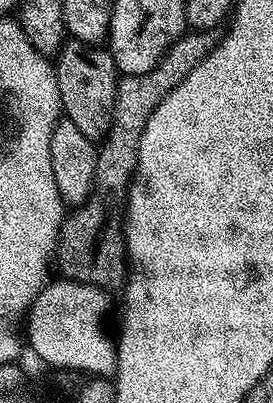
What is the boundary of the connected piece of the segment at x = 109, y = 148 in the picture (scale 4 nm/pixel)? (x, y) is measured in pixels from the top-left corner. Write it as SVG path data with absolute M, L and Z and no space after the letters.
M214 30L185 32L161 55L159 63L149 72L120 77L111 127L107 137L102 139L101 145L97 150L95 189L91 191L90 196L88 196L83 205L74 207L64 217L63 226L59 229L57 270L59 266L60 272L58 273L64 279L71 279L81 285L93 285L104 288L112 288L111 286L119 288L124 285L129 269L127 243L123 240L123 224L120 215L115 215L115 209L118 206L120 209L124 205L127 197L127 187L131 184L131 177L135 175L135 165L139 155L139 141L143 135L143 129L145 124L149 124L149 116L153 116L157 104L161 104L161 100L165 100L165 96L169 92L173 92L173 88L177 88L177 84L181 84L181 80L185 80L189 76L189 72L193 68L197 68L197 64L201 64L201 60L205 60L205 56L209 56L209 52L213 52L213 48L219 45L219 40L220 35Z

